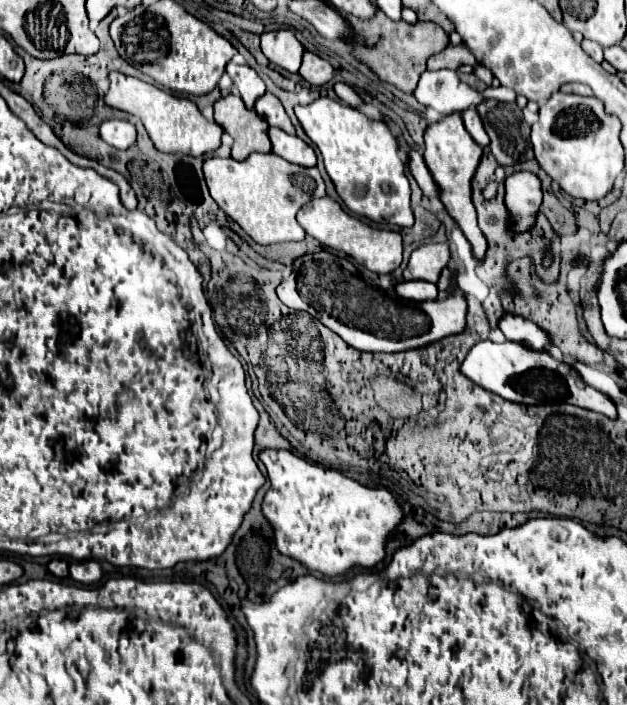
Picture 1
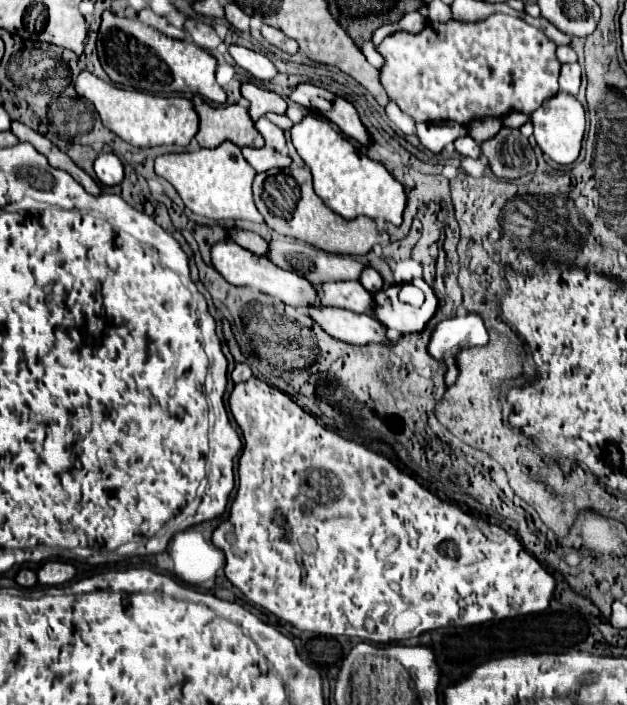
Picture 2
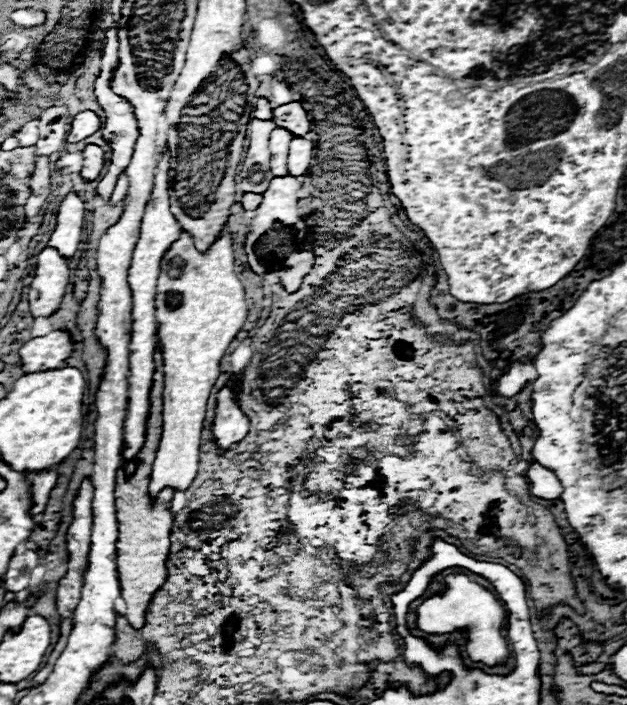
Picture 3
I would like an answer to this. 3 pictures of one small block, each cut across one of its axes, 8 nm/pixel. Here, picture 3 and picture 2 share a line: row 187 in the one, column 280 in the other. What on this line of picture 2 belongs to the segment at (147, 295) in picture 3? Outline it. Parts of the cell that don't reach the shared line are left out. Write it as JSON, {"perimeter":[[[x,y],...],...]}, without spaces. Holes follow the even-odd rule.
{"perimeter":[[[242,148],[242,154],[246,162],[256,170],[256,172],[266,172],[270,168],[286,168],[290,166],[290,158],[282,156],[280,152],[274,152],[272,148]]]}

